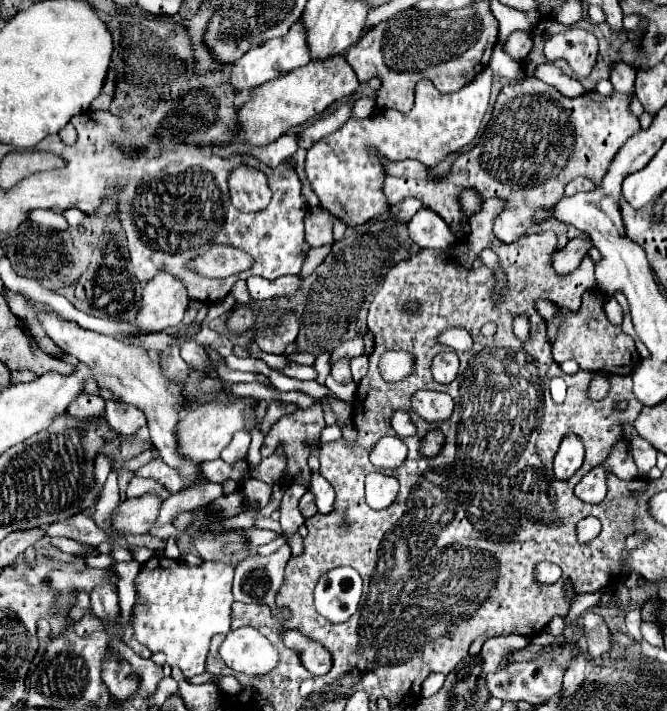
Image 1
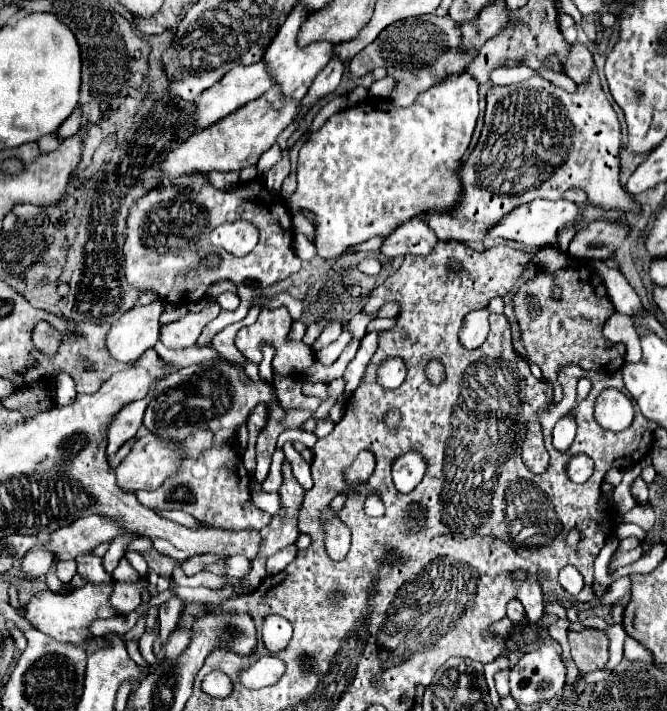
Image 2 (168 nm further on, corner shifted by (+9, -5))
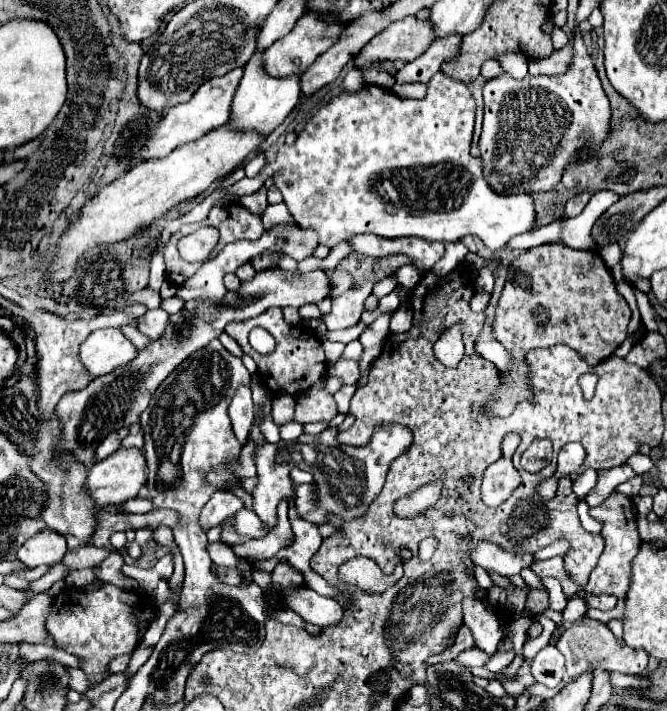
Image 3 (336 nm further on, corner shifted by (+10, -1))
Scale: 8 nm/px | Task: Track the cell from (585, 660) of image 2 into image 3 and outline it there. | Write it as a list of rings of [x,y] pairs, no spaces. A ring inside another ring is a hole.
[[[588,618],[572,622],[556,642],[556,648],[566,658],[566,674],[570,680],[586,670],[604,668],[604,670],[624,672],[624,674],[642,674],[648,666],[648,654],[644,654],[644,650],[636,650],[636,648],[628,648],[626,644],[620,644],[606,624]]]

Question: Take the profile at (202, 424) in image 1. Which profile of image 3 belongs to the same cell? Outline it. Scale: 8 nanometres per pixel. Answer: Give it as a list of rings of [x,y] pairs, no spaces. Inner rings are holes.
[[[120,448],[114,454],[110,454],[108,458],[92,464],[92,468],[88,470],[88,478],[86,478],[86,490],[88,490],[90,498],[94,500],[96,508],[106,508],[106,506],[122,504],[130,498],[136,498],[136,494],[140,492],[144,482],[146,482],[144,454],[136,448]]]

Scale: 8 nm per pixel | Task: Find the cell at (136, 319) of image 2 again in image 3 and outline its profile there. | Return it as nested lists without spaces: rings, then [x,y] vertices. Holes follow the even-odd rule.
[[[118,328],[94,330],[86,342],[80,344],[80,362],[98,378],[102,374],[112,372],[116,366],[128,364],[136,356],[136,348],[128,338],[122,336]]]

